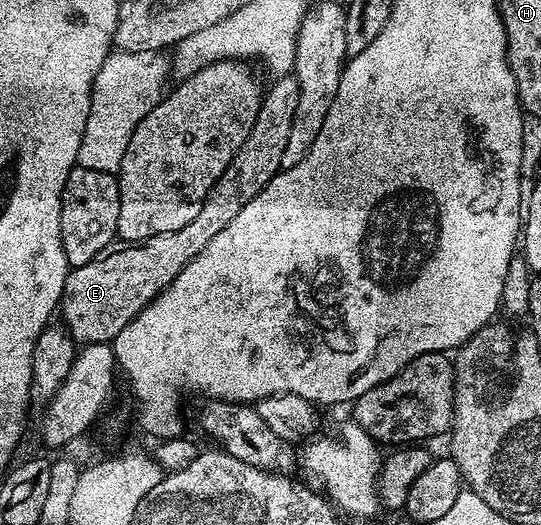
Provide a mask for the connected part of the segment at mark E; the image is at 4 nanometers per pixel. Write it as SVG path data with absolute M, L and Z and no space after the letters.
M292 74L282 75L272 80L273 84L264 92L261 108L257 114L257 120L253 126L253 132L247 141L243 141L241 148L235 153L231 165L215 181L215 185L209 190L205 203L195 213L195 221L187 221L183 229L175 229L171 233L159 233L155 237L147 237L140 243L125 243L114 241L99 253L87 265L79 265L72 268L69 276L65 278L63 289L59 293L59 315L62 315L64 326L73 338L74 344L107 343L112 341L118 333L127 326L137 314L154 299L158 291L164 291L182 269L189 264L199 253L207 247L207 241L219 233L219 229L225 229L235 221L239 209L247 205L255 196L265 188L269 182L282 170L283 149L287 149L287 137L291 137L291 121L295 121L295 108L299 105L299 85Z

